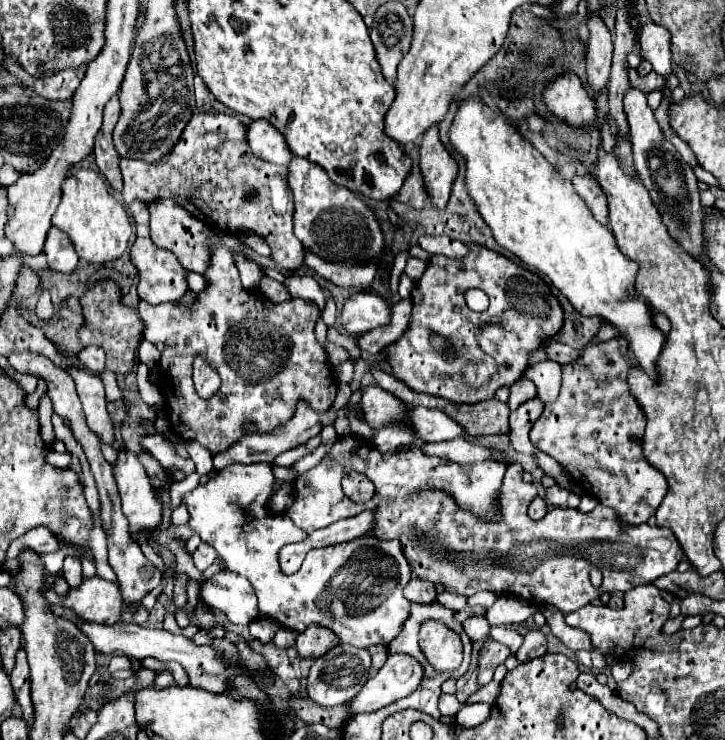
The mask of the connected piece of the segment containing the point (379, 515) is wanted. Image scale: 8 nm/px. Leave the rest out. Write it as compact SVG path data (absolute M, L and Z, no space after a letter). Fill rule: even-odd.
M519 463L507 467L497 495L499 519L495 521L485 521L465 511L455 497L441 489L427 489L389 501L387 505L377 505L369 533L379 541L399 539L405 557L409 551L407 561L413 575L433 585L441 583L447 593L465 597L477 591L515 595L539 607L555 607L563 615L591 603L603 593L627 593L637 585L649 585L675 571L683 559L683 551L669 529L649 527L647 523L623 529L615 521L615 513L605 505L597 505L591 513L555 509L543 519L533 521L527 515L527 507L537 496L537 489L533 483L523 481L521 475L523 467ZM593 567L603 573L599 589L589 583L589 571Z

